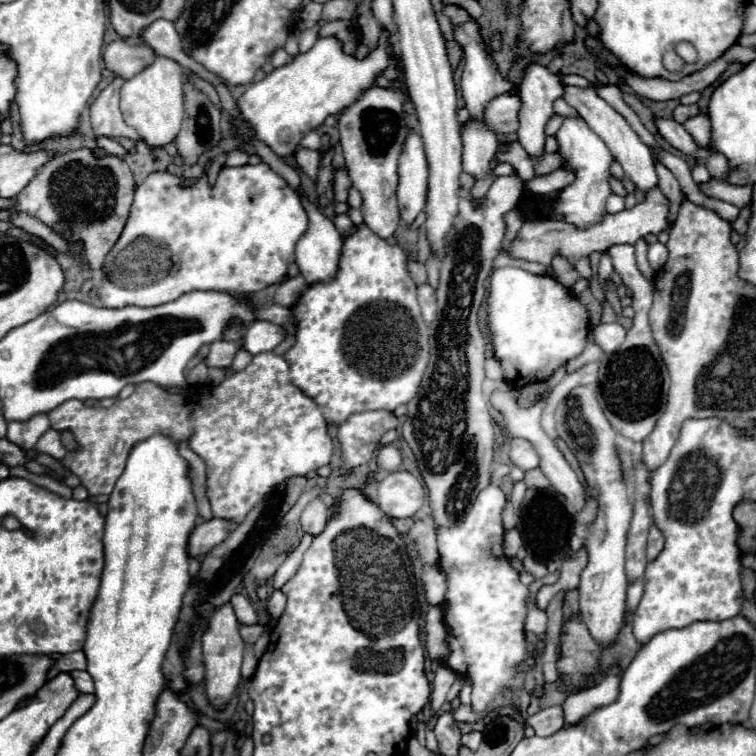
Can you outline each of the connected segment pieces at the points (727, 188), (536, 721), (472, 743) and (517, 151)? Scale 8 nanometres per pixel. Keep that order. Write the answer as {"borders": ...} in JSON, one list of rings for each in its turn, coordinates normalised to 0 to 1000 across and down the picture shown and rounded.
{"borders":[[[[940,238],[938,243],[930,243],[927,251],[935,259],[972,270],[978,275],[985,275],[988,270],[992,270],[996,259],[995,245],[970,246],[970,243],[956,241],[956,238]]],[[[729,934],[729,937],[713,939],[708,947],[697,950],[693,959],[702,960],[710,974],[729,974],[747,960],[747,950],[742,942],[742,934]]],[[[624,967],[618,971],[612,971],[610,981],[614,987],[628,995],[634,989],[636,981],[639,981],[639,974],[639,968]]],[[[665,188],[665,190],[660,190],[660,196],[657,196],[657,212],[660,214],[673,214],[676,220],[681,220],[684,233],[689,238],[708,235],[705,214],[700,212],[697,201],[689,196],[687,188]]]]}

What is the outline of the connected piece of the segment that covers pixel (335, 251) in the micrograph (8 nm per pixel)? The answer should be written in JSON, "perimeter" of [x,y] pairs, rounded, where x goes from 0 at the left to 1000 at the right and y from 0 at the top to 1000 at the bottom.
{"perimeter":[[[398,262],[409,286],[409,302],[393,320],[393,352],[406,376],[433,373],[443,365],[454,312],[446,307],[440,294],[430,288],[417,270]]]}

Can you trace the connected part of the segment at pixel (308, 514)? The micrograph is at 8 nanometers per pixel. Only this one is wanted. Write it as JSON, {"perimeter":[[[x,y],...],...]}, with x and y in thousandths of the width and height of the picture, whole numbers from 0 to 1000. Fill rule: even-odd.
{"perimeter":[[[417,659],[414,664],[406,667],[406,672],[401,675],[401,683],[398,683],[398,693],[401,693],[401,701],[414,709],[427,704],[430,693],[433,693],[433,669],[427,667],[425,659]]]}

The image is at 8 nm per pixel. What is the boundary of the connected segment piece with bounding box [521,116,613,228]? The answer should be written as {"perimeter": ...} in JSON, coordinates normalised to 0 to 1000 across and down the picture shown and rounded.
{"perimeter":[[[745,156],[742,169],[734,177],[737,188],[739,188],[739,204],[745,209],[745,222],[758,225],[761,228],[761,238],[755,243],[750,243],[742,257],[737,259],[734,267],[710,267],[705,265],[705,259],[694,259],[689,275],[702,280],[702,283],[737,283],[742,286],[745,294],[761,296],[763,302],[779,302],[784,296],[792,296],[803,278],[800,278],[800,267],[808,257],[808,246],[806,246],[806,220],[811,214],[811,206],[806,201],[806,196],[800,193],[800,188],[774,164],[771,156]]]}

